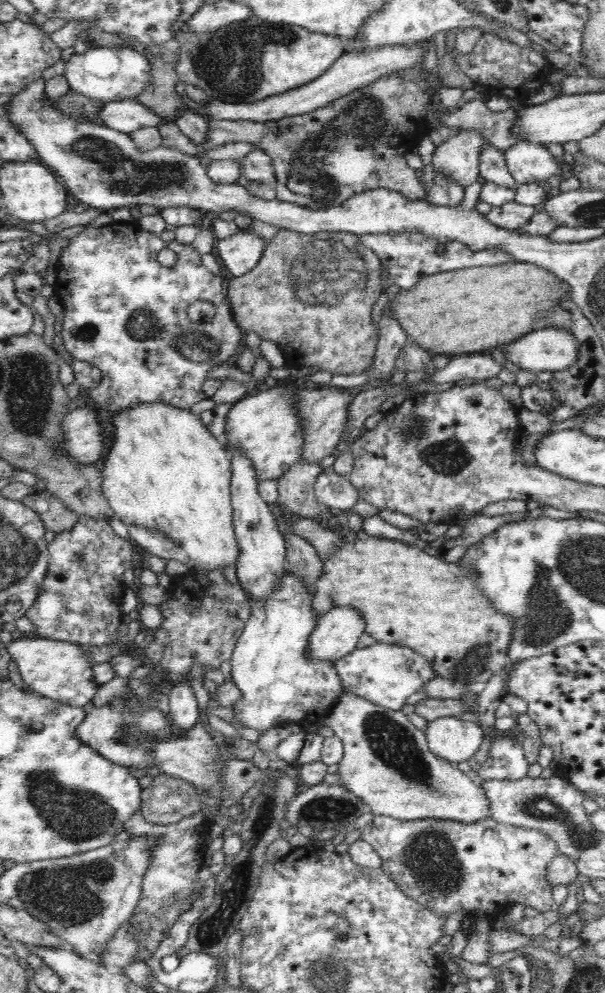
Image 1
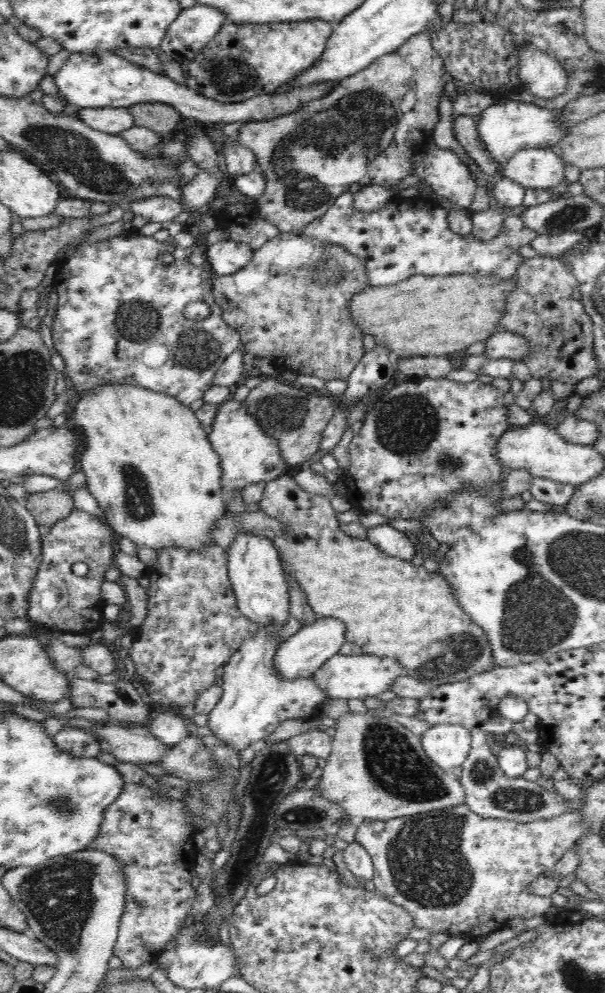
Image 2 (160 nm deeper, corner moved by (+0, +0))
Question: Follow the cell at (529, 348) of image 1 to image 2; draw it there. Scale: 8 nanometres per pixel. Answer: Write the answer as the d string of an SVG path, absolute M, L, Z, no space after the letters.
M499 331L490 335L486 340L483 356L488 358L501 359L510 358L514 362L522 362L531 351L529 342L517 334Z

